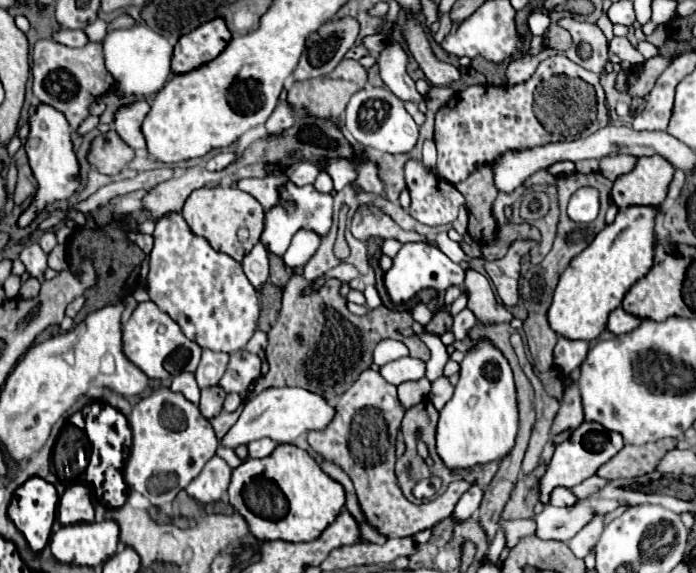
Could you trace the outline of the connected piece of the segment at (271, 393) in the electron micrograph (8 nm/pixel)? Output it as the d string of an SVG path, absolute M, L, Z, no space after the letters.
M279 387L279 389L265 389L257 397L249 399L245 403L243 413L239 415L237 423L223 435L221 445L223 447L239 447L249 445L251 441L269 437L275 443L293 443L297 437L311 429L323 429L335 415L335 409L319 395L299 389L299 387Z

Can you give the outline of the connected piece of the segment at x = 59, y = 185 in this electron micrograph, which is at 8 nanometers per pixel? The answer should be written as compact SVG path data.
M37 103L35 113L29 117L29 127L31 127L31 133L25 141L25 151L27 151L29 165L31 165L31 171L33 171L39 187L37 187L37 195L35 195L31 207L19 217L19 227L27 227L45 205L59 201L59 199L69 199L79 187L79 175L77 175L79 165L77 165L77 157L73 153L71 127L69 127L65 115L51 105Z

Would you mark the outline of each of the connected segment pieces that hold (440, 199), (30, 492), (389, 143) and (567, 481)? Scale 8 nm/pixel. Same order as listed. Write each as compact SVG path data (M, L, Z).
M409 159L405 163L405 183L407 183L407 189L411 193L409 215L415 217L419 223L425 223L425 225L453 223L457 219L459 209L467 203L465 195L453 183L449 183L437 171L437 167L425 167L421 159Z
M31 477L21 485L9 503L9 519L25 535L31 551L39 553L51 535L55 521L57 491L51 483L41 477Z
M367 87L357 91L345 111L347 117L347 129L349 133L363 145L373 147L383 153L407 153L415 147L419 127L413 121L413 117L403 107L403 101L397 99L389 89L385 87Z
M587 421L581 423L567 441L563 441L555 447L553 459L547 465L545 475L539 479L539 501L547 504L549 497L551 497L551 491L555 487L571 489L571 487L579 485L583 479L591 477L603 463L607 463L615 453L619 453L623 449L623 445L625 443L623 443L623 437L619 433L607 431L599 423L587 423Z

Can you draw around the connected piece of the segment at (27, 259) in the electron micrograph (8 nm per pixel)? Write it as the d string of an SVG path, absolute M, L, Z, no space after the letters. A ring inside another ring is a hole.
M31 243L27 245L23 251L21 251L21 257L19 257L27 269L27 273L35 279L43 279L43 273L47 269L47 255L41 251L41 247L37 243Z

